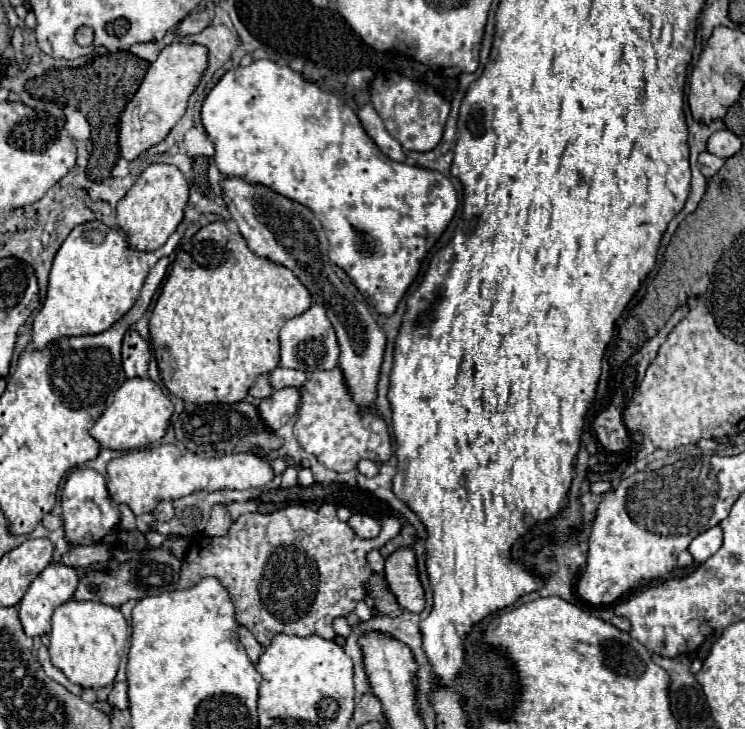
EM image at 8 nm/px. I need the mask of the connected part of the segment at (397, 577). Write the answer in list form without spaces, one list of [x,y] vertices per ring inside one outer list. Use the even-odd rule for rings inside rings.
[[[410,547],[396,549],[386,559],[382,575],[402,609],[414,613],[420,613],[424,609],[424,591],[418,581],[416,557]]]

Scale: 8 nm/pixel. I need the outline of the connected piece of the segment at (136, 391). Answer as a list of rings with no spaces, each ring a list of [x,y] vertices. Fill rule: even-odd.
[[[150,377],[126,379],[124,385],[114,393],[112,405],[102,413],[102,417],[90,429],[90,435],[104,449],[126,451],[126,449],[146,447],[164,437],[172,411],[174,411],[172,401],[164,395],[162,387],[156,381],[152,381]]]

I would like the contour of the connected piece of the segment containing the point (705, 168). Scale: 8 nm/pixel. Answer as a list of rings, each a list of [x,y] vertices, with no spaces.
[[[700,153],[700,157],[698,157],[698,167],[700,167],[700,171],[702,171],[702,175],[704,177],[712,177],[720,167],[724,165],[724,159],[722,157],[716,157],[716,155],[712,155],[712,153]]]

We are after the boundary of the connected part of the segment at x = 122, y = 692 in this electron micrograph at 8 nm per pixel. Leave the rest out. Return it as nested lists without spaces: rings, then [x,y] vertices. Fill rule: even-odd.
[[[114,683],[110,695],[108,695],[108,703],[116,709],[128,709],[128,685],[126,683]]]

